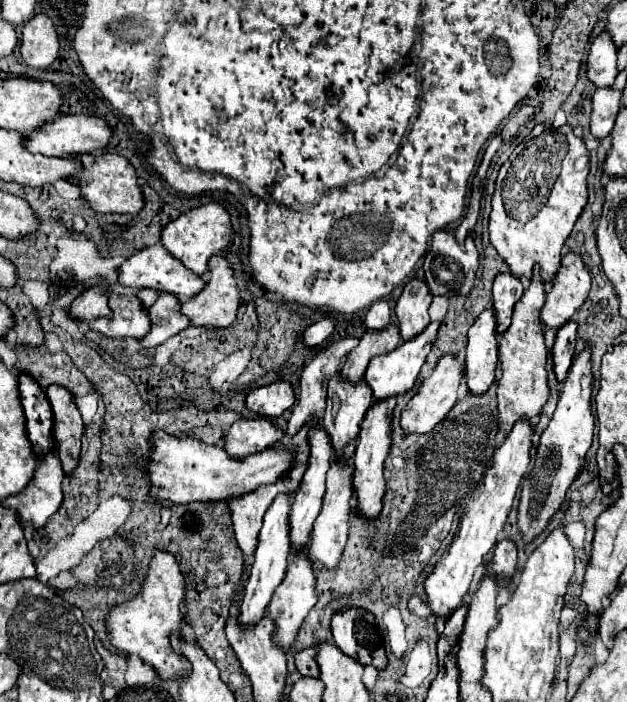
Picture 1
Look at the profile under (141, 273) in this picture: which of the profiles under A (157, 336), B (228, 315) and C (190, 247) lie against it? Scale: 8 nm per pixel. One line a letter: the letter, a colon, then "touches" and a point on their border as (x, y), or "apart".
A: touches (171, 293)
B: touches (195, 293)
C: touches (180, 261)

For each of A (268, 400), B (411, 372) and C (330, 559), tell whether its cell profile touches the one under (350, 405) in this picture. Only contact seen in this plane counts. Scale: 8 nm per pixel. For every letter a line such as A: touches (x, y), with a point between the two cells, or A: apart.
A: apart
B: touches (369, 388)
C: touches (342, 458)

